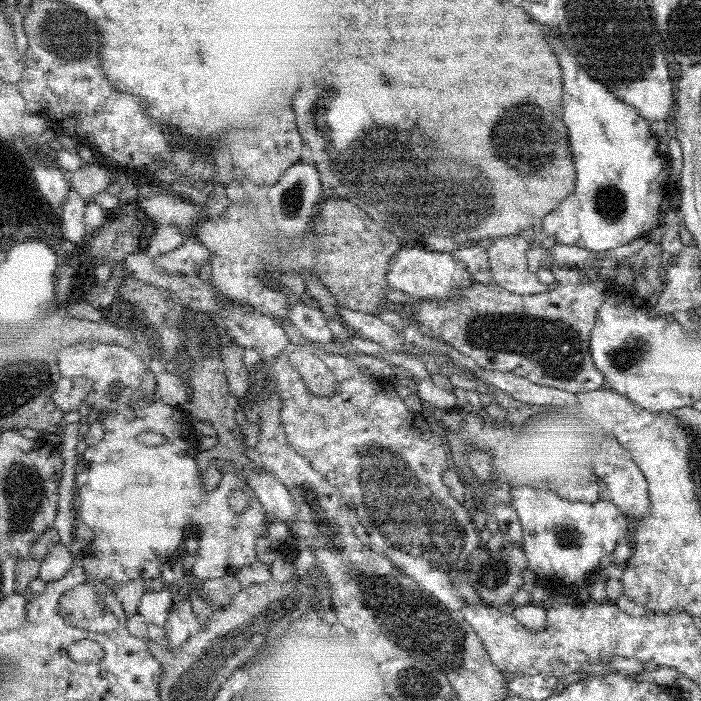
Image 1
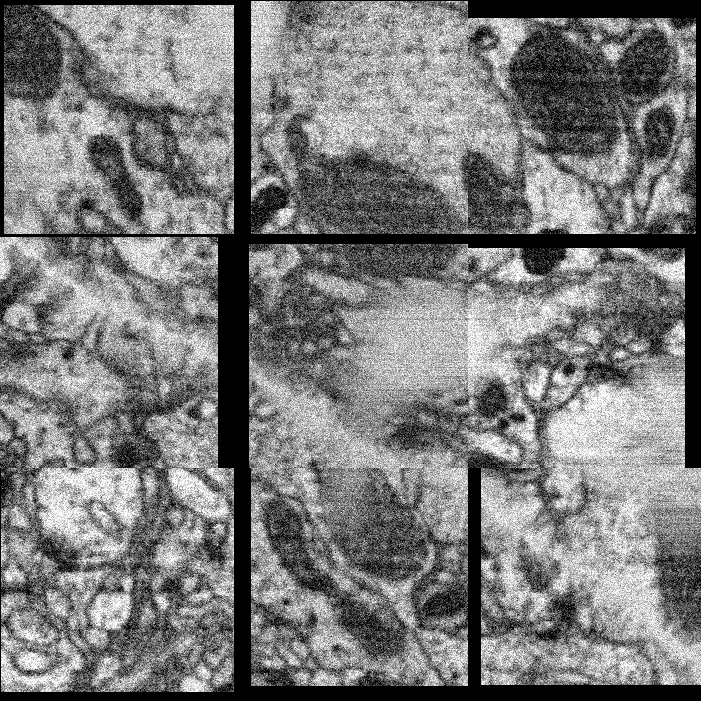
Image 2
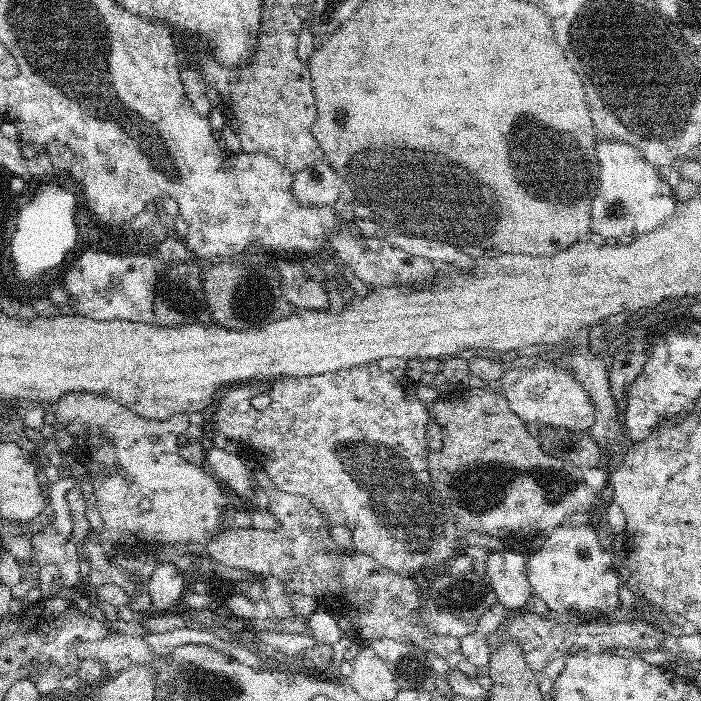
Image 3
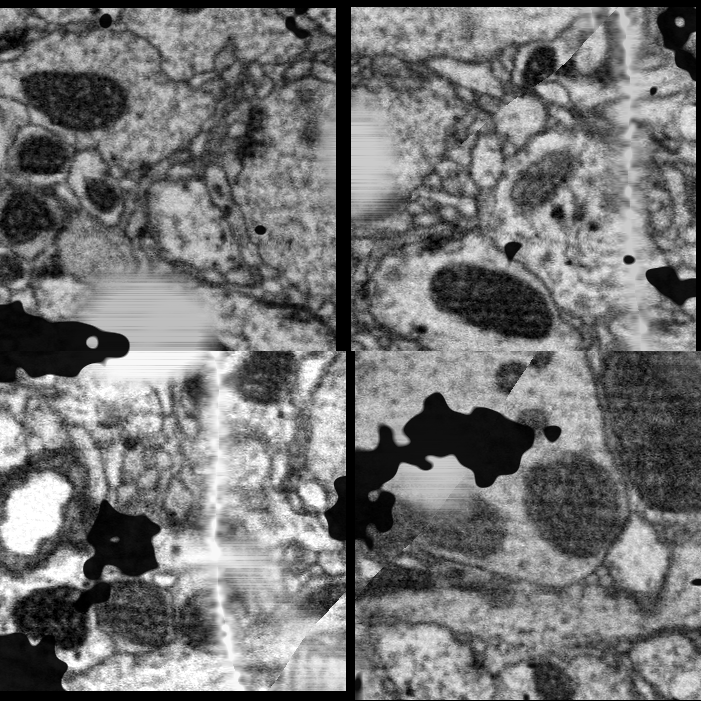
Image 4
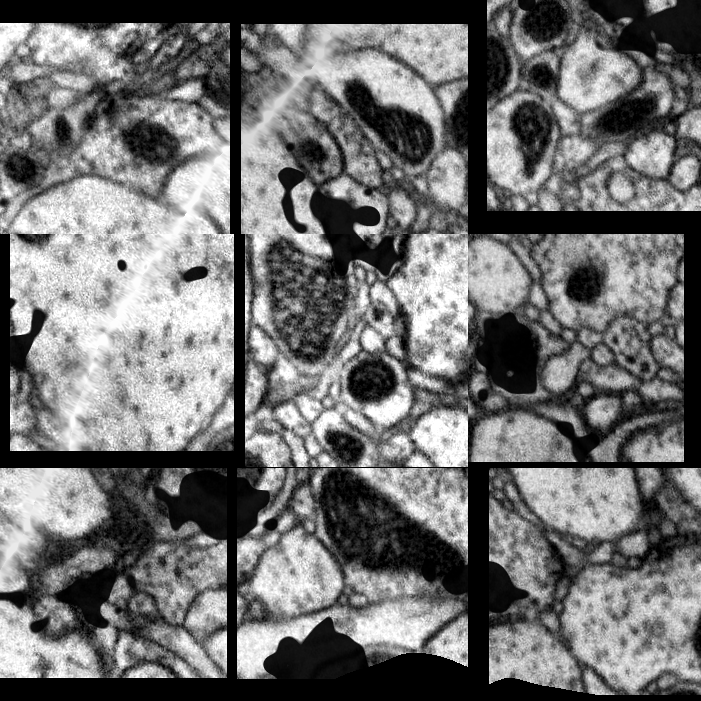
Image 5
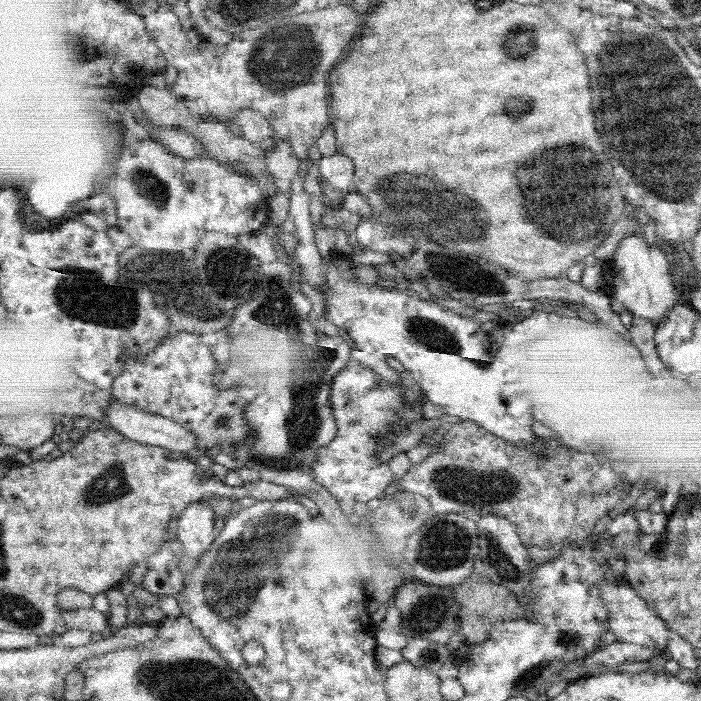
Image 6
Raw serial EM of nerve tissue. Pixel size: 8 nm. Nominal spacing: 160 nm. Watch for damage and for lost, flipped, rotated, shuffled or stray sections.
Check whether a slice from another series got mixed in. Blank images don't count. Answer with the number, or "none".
5

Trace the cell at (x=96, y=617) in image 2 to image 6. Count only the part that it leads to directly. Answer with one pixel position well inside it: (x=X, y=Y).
(x=196, y=531)

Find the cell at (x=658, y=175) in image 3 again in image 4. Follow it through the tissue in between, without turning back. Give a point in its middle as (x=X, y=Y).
(x=638, y=560)

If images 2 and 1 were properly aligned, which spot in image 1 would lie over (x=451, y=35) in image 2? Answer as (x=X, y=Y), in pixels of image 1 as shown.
(x=481, y=9)

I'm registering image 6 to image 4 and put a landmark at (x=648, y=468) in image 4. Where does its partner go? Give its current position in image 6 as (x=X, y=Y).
(x=630, y=143)

